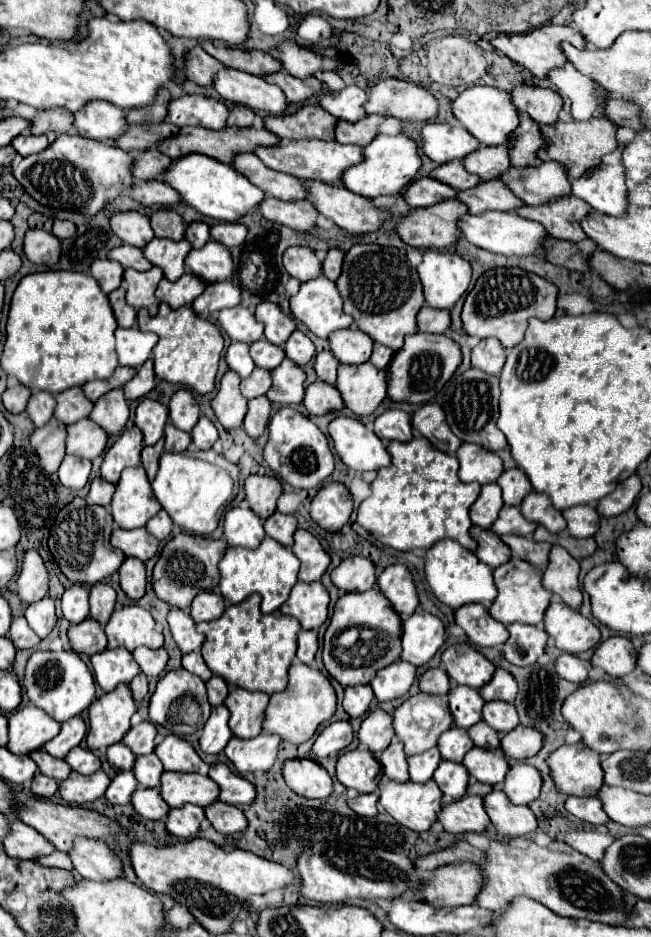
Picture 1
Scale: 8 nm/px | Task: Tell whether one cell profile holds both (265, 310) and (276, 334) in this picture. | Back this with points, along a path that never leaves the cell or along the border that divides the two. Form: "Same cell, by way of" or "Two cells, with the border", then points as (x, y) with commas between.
Same cell, by way of (267, 318), (274, 335)

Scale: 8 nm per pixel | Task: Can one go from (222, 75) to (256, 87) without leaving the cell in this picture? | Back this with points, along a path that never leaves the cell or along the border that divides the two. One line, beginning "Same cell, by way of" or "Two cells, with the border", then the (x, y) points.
Same cell, by way of (241, 88)

